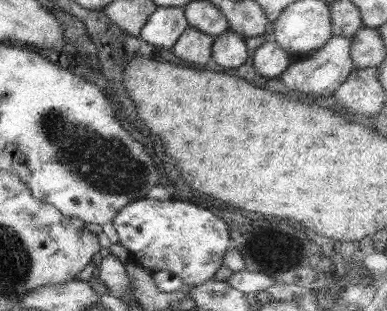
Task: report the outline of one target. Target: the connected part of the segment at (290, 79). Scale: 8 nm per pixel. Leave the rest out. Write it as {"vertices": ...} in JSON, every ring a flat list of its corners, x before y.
{"vertices":[[331,36,320,49,314,51,307,59,292,63,287,69,284,69,284,72,279,76,280,81,288,89,296,89,302,93,334,94,337,87,353,69,349,55,350,42,350,38]]}

